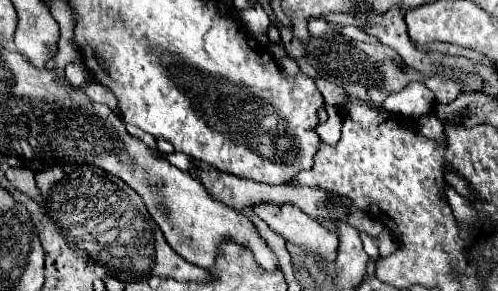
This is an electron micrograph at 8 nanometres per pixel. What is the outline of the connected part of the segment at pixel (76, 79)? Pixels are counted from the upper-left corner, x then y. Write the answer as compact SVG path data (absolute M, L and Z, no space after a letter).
M70 62L66 64L66 70L62 72L74 86L84 86L86 84L86 68L82 62Z

